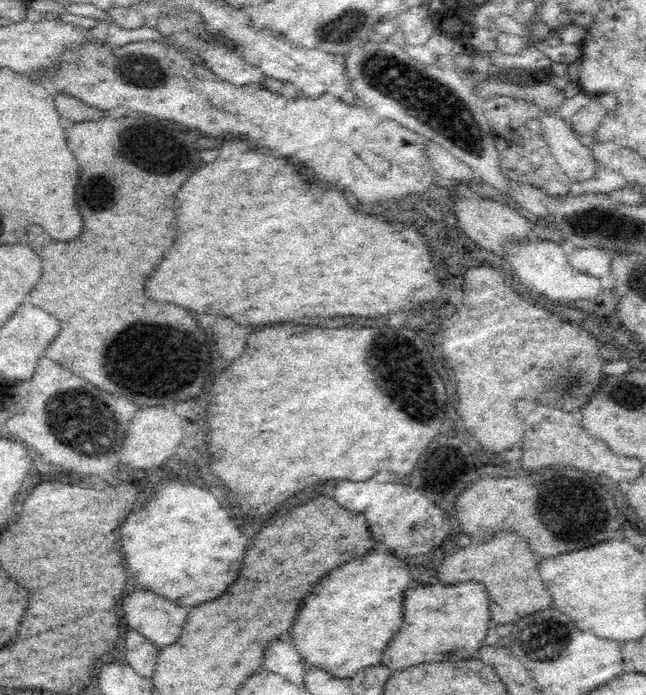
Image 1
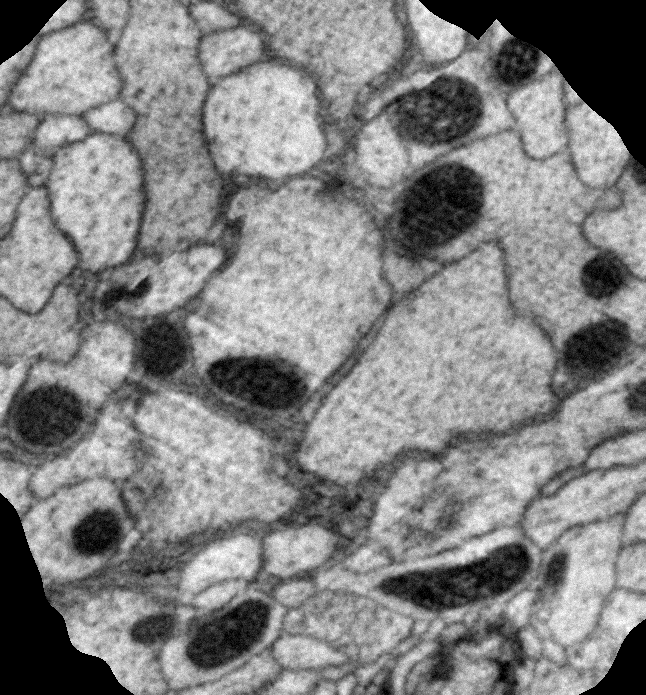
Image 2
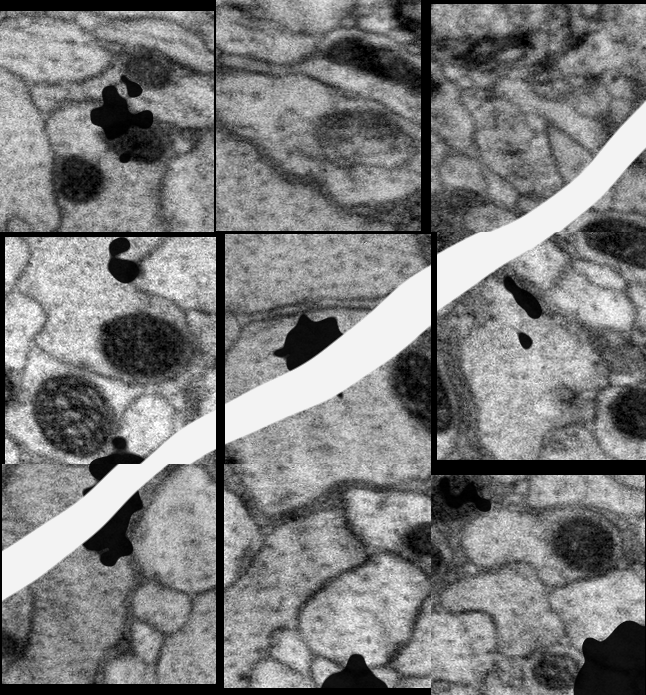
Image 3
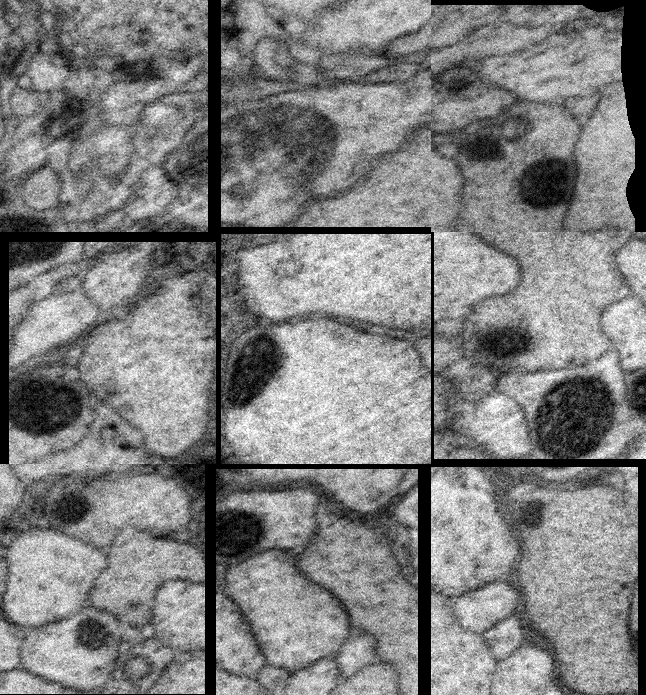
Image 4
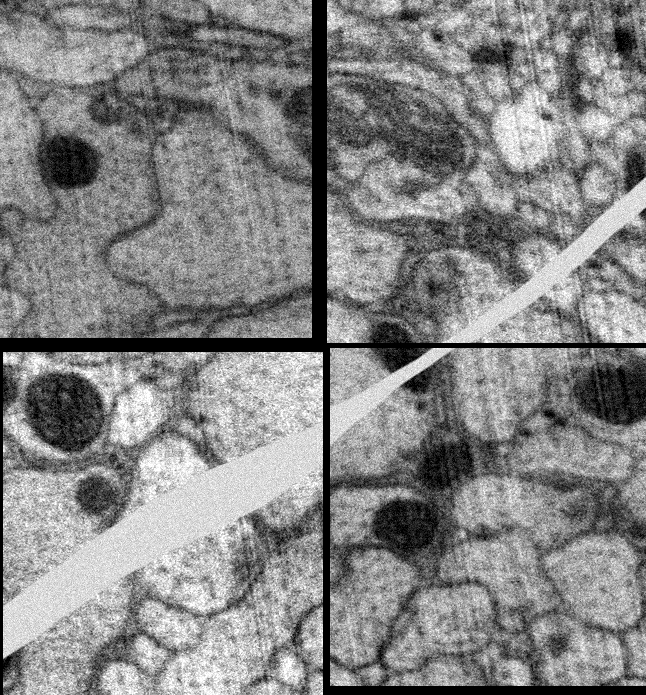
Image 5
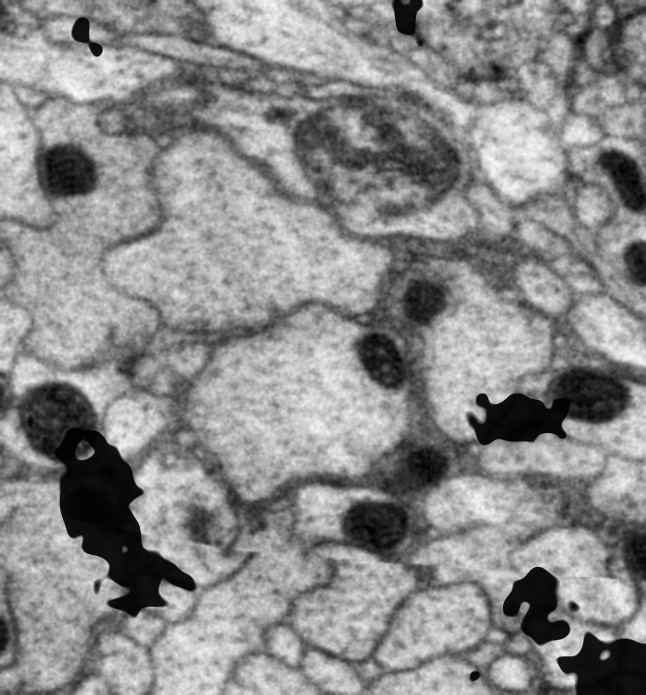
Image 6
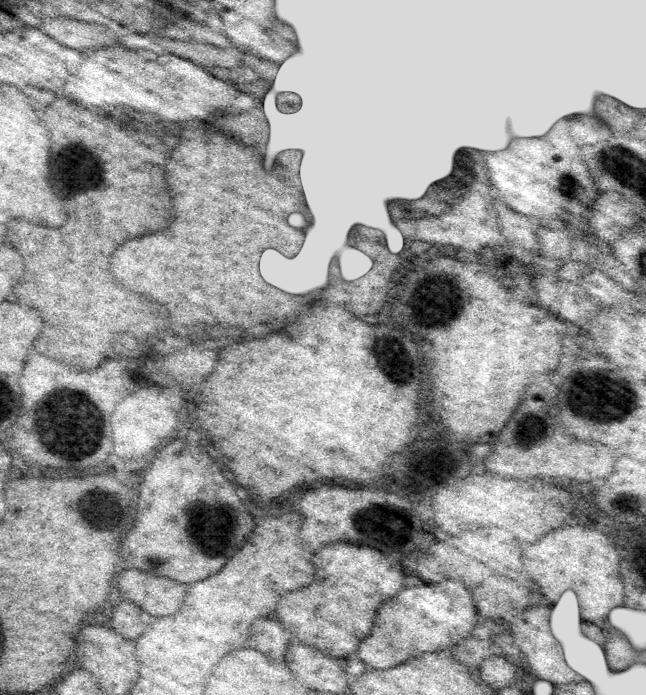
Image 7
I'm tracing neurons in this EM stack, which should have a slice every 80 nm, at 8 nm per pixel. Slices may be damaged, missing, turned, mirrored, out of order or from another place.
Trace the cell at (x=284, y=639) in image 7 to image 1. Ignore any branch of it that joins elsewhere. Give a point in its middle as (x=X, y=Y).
(x=281, y=657)

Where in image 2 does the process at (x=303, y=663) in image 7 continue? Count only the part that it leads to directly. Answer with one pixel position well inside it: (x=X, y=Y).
(x=59, y=130)

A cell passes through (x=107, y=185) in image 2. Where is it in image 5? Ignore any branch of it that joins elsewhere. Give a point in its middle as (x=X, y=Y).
(x=352, y=621)

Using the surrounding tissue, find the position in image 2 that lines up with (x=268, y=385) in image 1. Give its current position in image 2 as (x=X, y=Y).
(x=341, y=274)

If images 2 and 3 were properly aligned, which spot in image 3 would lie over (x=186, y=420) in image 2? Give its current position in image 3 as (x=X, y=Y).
(x=502, y=421)

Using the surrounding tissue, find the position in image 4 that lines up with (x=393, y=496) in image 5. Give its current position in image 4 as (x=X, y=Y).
(x=251, y=503)

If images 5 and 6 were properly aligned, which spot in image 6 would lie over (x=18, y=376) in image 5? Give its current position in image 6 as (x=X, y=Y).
(x=12, y=383)

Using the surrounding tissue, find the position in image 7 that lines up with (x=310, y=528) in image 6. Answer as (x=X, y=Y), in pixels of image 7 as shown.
(x=322, y=530)

